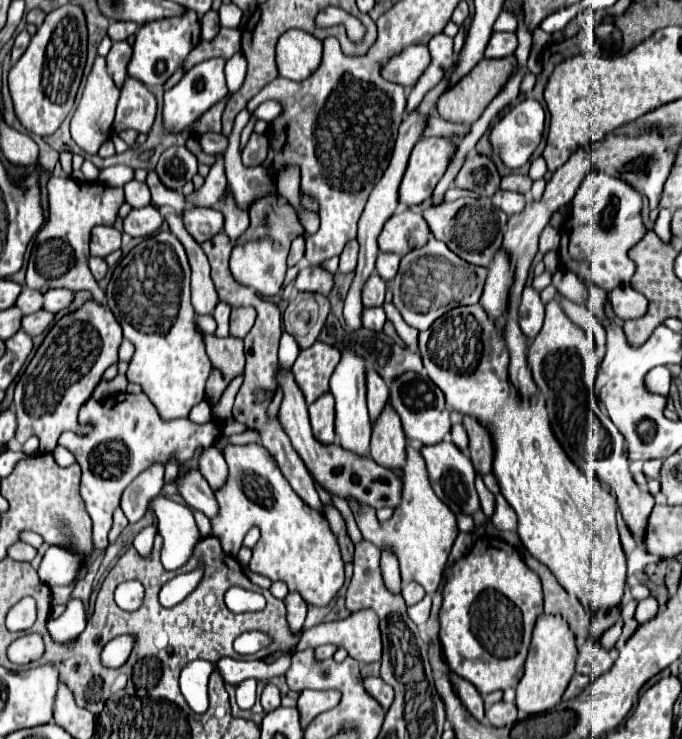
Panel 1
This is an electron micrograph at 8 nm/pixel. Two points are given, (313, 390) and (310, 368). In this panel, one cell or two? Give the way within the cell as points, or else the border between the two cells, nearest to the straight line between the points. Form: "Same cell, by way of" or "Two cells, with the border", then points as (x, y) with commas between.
Same cell, by way of (309, 380)

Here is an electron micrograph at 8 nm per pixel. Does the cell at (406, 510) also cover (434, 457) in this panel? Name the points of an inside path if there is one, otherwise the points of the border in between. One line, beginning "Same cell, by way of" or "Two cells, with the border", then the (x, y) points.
Two cells, with the border (419, 446), (421, 455), (426, 463), (431, 485), (435, 490), (435, 495), (456, 516)

